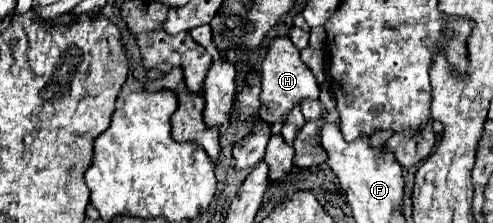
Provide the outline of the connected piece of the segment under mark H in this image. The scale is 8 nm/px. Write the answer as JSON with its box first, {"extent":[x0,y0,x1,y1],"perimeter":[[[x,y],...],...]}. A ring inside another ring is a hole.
{"extent":[260,36,318,124],"perimeter":[[[280,36],[276,38],[270,48],[268,54],[262,62],[262,94],[260,94],[260,118],[266,124],[274,124],[274,122],[284,122],[288,112],[300,104],[302,100],[318,100],[318,84],[314,74],[310,72],[310,68],[306,64],[302,64],[300,60],[300,52],[296,50],[296,46],[288,40],[288,36]]]}

